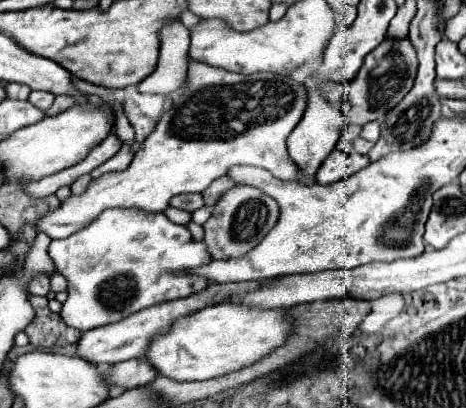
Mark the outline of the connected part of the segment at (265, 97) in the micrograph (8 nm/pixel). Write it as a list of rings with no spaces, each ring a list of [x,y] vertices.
[[[189,59],[189,71],[185,85],[175,91],[171,109],[163,113],[155,131],[143,141],[137,149],[131,165],[125,171],[105,173],[99,179],[93,179],[87,191],[79,197],[71,195],[61,203],[59,209],[47,213],[37,229],[47,233],[51,239],[63,239],[73,235],[75,231],[87,227],[99,213],[111,207],[137,207],[143,211],[161,213],[169,207],[169,199],[179,193],[201,193],[211,181],[227,175],[227,171],[235,165],[255,165],[271,171],[277,179],[283,181],[305,181],[311,183],[315,179],[307,179],[301,175],[297,165],[289,159],[285,139],[293,131],[293,127],[301,121],[307,107],[307,89],[303,83],[295,81],[289,75],[275,75],[269,71],[261,71],[255,75],[239,75],[233,71],[223,71],[219,67],[211,67],[199,61]]]

